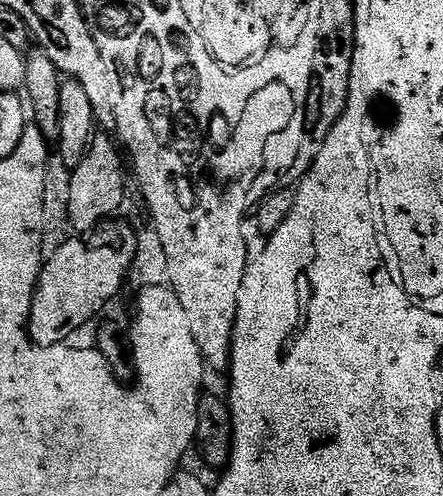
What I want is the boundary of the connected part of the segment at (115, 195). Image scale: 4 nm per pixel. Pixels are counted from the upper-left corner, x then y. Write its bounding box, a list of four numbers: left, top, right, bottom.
[68,134,126,234]

